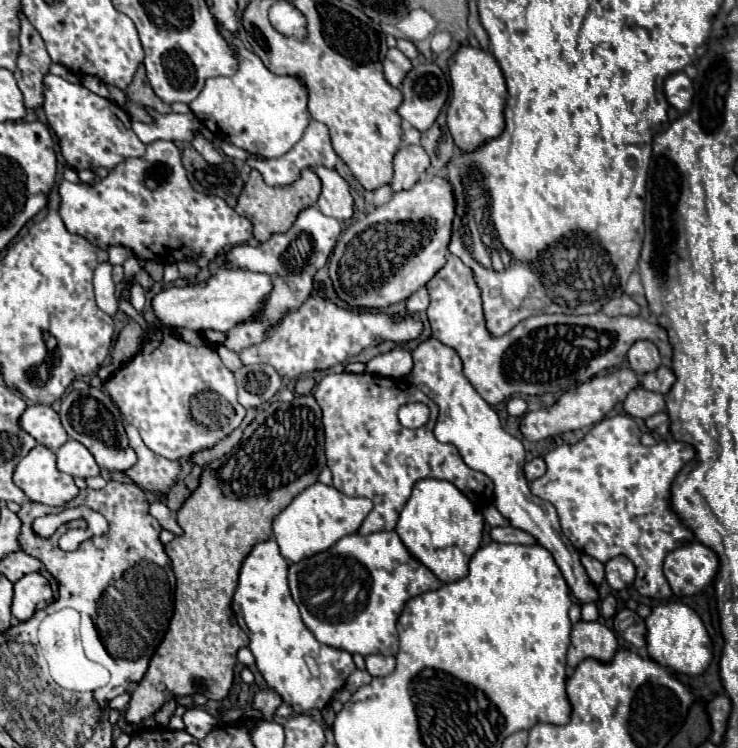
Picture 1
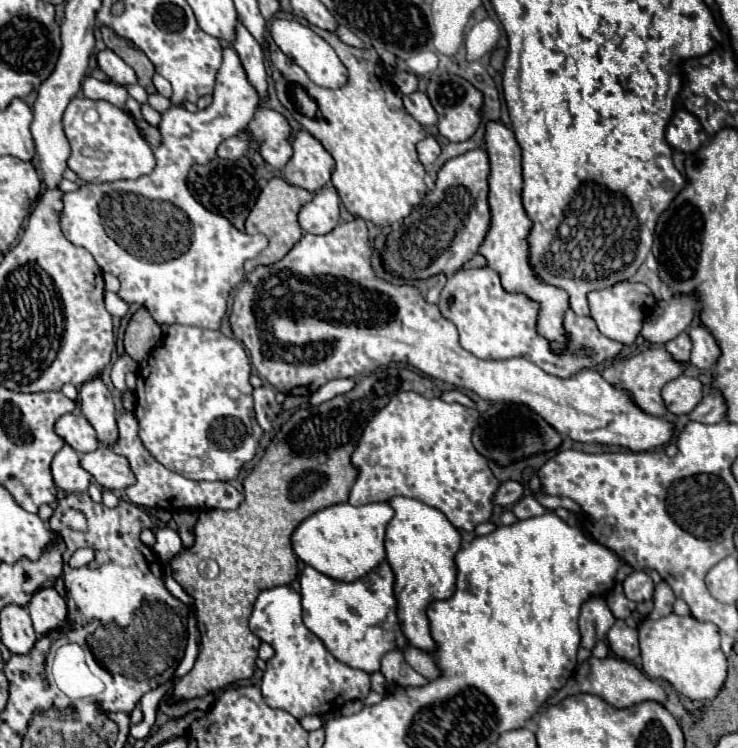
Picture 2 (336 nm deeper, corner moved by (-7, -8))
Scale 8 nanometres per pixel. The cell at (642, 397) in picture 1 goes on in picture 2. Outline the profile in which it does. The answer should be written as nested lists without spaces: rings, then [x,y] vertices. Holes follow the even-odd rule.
[[[686,374],[662,388],[662,400],[672,414],[688,414],[702,400],[702,382]]]

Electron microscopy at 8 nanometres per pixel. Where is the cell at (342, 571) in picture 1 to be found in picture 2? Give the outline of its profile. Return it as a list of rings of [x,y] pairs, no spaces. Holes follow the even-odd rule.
[[[386,560],[356,582],[338,582],[306,566],[300,574],[300,586],[304,624],[340,662],[370,674],[380,668],[380,660],[386,652],[406,650],[408,642],[396,616],[398,600],[394,594],[394,572]]]

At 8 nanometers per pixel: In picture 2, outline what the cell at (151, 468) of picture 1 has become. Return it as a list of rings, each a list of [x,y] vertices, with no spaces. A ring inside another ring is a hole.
[[[122,414],[118,418],[118,430],[120,438],[114,446],[114,452],[128,458],[130,468],[136,476],[136,484],[126,488],[126,494],[130,502],[144,508],[164,508],[164,510],[180,510],[180,508],[192,508],[192,510],[210,510],[210,508],[222,508],[222,510],[234,510],[238,508],[242,494],[228,482],[194,482],[188,480],[168,468],[164,468],[160,462],[156,462],[150,452],[142,446],[138,438],[138,420],[132,414]]]

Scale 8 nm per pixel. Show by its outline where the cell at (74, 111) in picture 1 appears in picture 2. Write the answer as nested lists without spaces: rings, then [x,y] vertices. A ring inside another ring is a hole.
[[[84,96],[70,100],[64,112],[64,132],[70,140],[72,154],[68,158],[70,170],[78,174],[84,182],[116,182],[116,180],[134,180],[144,174],[150,174],[156,166],[154,154],[148,142],[142,138],[134,120],[110,102],[94,102]],[[92,112],[96,120],[92,120]],[[90,150],[90,154],[86,154]]]

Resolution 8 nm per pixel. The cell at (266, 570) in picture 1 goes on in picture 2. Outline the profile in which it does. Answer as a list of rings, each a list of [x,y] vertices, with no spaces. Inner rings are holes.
[[[274,586],[258,594],[250,616],[250,630],[274,648],[260,686],[268,706],[288,710],[300,720],[308,714],[324,714],[336,706],[340,708],[348,700],[364,698],[370,692],[370,676],[364,670],[350,668],[336,660],[318,636],[304,626],[300,594],[292,586]]]

